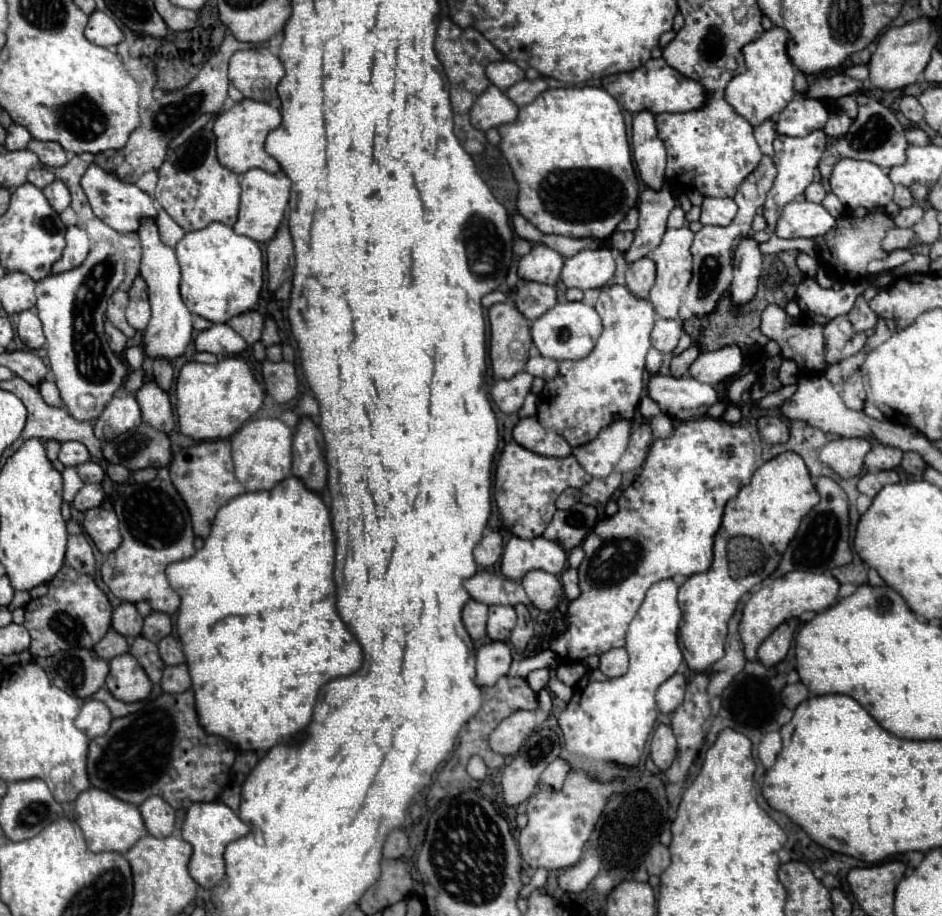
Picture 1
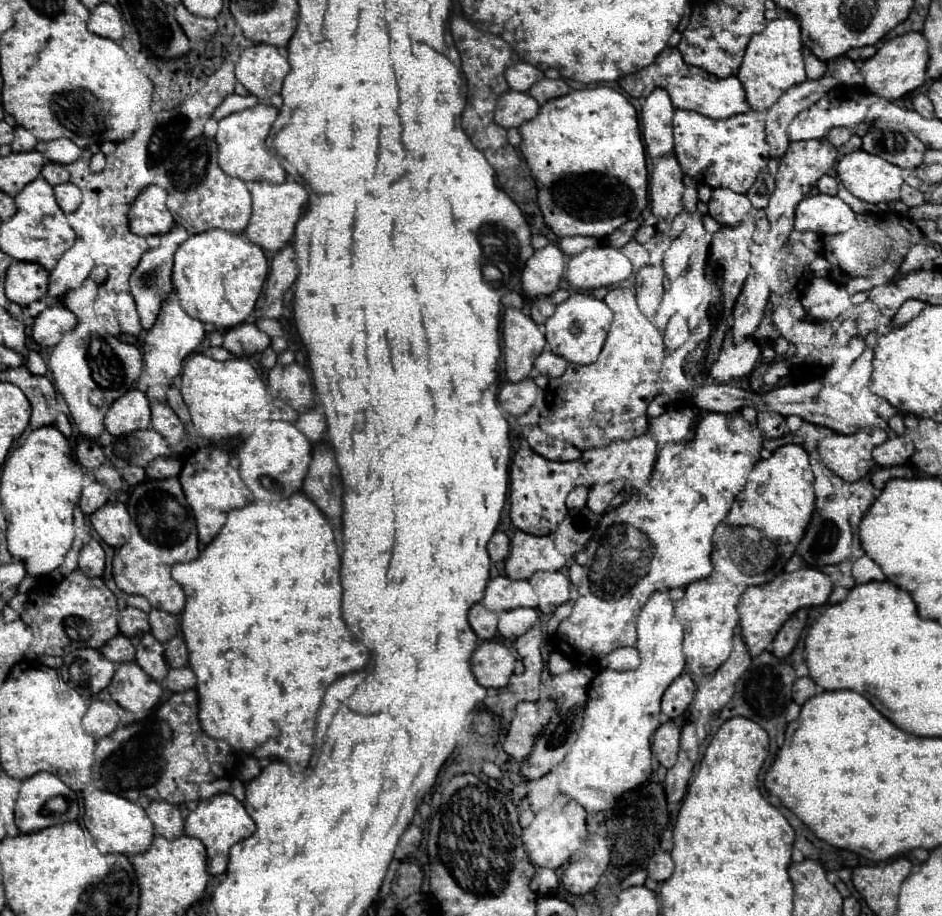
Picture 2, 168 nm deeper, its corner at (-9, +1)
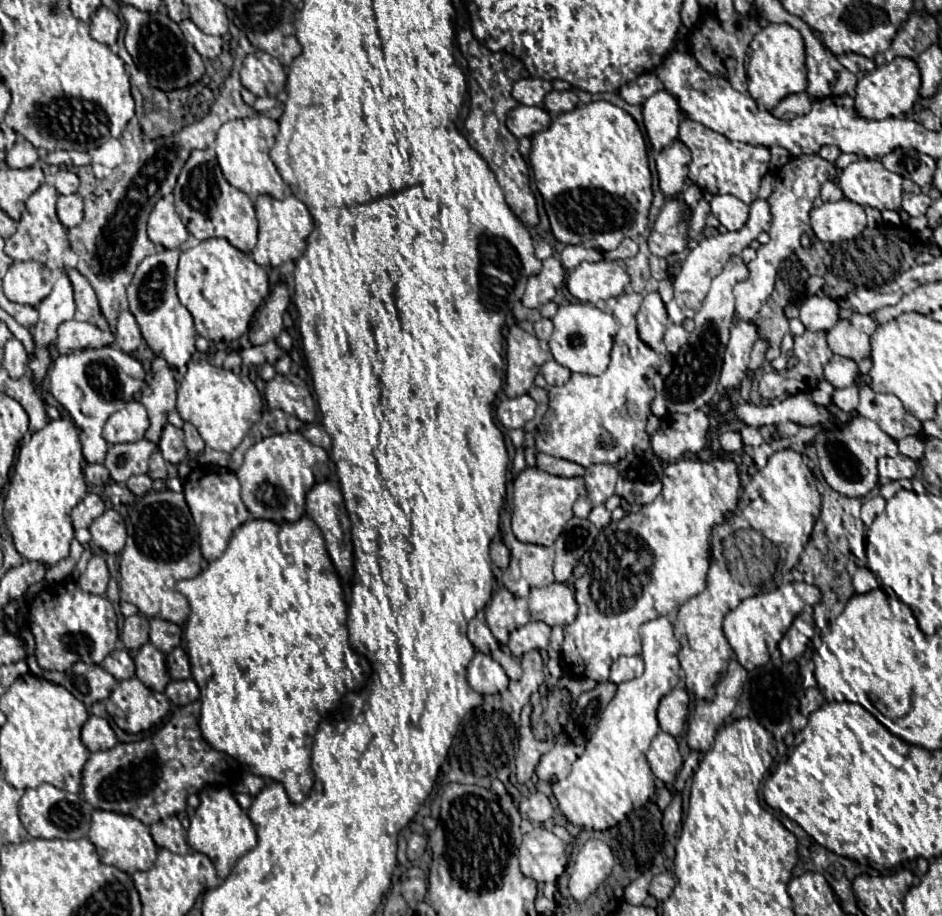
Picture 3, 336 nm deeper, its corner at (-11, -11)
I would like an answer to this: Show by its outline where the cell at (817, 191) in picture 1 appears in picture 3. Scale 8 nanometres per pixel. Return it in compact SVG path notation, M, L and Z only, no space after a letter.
M833 181L823 183L823 187L821 187L821 199L823 201L839 201L841 197L843 197L843 191L839 189L837 183L833 183Z

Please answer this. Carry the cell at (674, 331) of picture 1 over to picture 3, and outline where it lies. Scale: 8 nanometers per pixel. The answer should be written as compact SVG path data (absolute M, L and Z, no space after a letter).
M669 325L669 327L667 327L667 333L665 333L667 351L669 351L669 353L677 353L679 347L687 343L687 337L689 337L689 333L687 333L681 325Z

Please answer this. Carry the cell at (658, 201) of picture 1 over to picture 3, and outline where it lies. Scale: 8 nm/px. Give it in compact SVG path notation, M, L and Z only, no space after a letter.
M677 137L671 147L665 147L657 153L657 173L659 173L659 185L665 197L673 197L681 193L683 183L687 179L687 167L691 161L691 151L683 147L683 141Z

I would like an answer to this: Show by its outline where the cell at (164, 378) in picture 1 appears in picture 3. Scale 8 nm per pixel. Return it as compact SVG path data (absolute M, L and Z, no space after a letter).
M185 423L185 425L183 425L183 433L185 433L185 445L187 445L189 453L201 453L201 451L205 449L203 439L199 437L197 429L195 429L191 423Z

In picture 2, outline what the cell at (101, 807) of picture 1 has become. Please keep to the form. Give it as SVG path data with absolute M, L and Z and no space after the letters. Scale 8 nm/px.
M91 791L83 797L83 807L85 807L83 825L93 835L95 843L97 843L97 849L101 853L133 855L133 853L139 853L143 849L147 849L147 845L151 843L151 837L155 833L153 821L149 819L147 811L143 807L139 807L137 803L131 803L131 801L127 801L127 799L123 799L115 793Z

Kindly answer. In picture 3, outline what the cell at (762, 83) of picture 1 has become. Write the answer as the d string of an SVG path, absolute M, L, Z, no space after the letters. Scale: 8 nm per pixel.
M769 23L767 27L763 27L749 45L747 79L751 97L757 101L759 109L765 111L771 111L783 97L805 91L807 67L805 67L805 43L801 33L787 23Z

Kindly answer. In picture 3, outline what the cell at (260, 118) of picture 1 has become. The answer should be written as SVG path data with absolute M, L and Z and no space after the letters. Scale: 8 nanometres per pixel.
M257 115L257 117L245 117L245 119L235 119L227 121L221 125L217 131L215 139L215 153L219 167L225 175L225 179L251 199L257 199L259 195L271 195L273 199L285 199L289 195L289 189L281 175L277 173L273 161L269 159L269 151L275 143L275 135L279 133L277 121L269 119L267 115Z

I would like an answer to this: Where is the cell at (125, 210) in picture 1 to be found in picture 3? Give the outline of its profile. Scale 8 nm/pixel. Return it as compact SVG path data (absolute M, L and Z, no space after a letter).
M161 199L155 205L155 209L149 217L147 233L153 243L163 245L165 249L179 249L189 237L189 231L183 225L183 221L179 219L175 205L167 199Z

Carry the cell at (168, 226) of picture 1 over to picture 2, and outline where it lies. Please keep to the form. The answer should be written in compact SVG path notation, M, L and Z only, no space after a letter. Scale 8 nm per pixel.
M175 223L169 231L165 231L165 235L161 235L161 245L157 249L151 249L143 255L141 263L137 265L133 277L131 277L131 295L137 303L137 311L141 317L141 325L143 329L149 329L155 321L157 309L161 305L163 299L173 299L173 285L171 285L171 271L173 271L173 255L177 253L177 247L181 243L185 243L189 239L189 233L185 227L181 227L179 223Z

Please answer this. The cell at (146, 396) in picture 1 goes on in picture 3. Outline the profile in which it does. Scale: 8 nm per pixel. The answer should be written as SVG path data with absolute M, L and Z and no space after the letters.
M167 425L163 429L159 449L161 449L165 461L169 461L173 465L185 461L187 459L187 447L185 447L185 441L183 441L183 431L173 427L173 425Z

